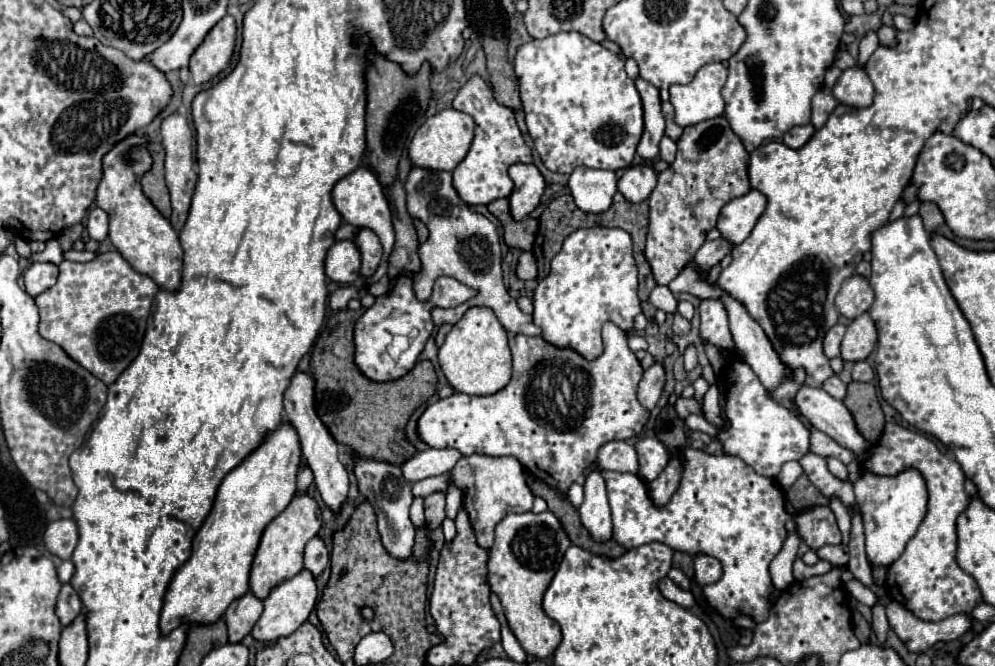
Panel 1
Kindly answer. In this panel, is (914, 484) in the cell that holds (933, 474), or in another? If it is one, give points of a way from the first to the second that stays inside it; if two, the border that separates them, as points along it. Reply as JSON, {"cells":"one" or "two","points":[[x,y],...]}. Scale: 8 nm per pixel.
{"cells":"two","points":[[876,475],[880,477],[894,477],[894,475],[898,475],[898,473],[908,469],[915,469],[920,472],[928,492],[926,514],[920,524]]}

